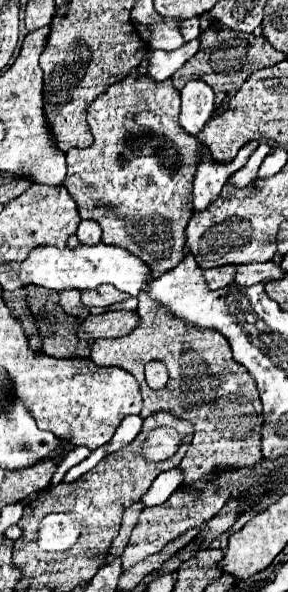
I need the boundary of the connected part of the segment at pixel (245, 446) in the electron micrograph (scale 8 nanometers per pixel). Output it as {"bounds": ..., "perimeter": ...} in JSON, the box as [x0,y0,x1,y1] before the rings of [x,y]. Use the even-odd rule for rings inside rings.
{"bounds":[91,293,263,487],"perimeter":[[[145,293],[139,295],[139,307],[137,307],[139,323],[137,327],[119,339],[97,339],[91,345],[91,359],[101,365],[101,367],[121,367],[129,371],[137,383],[141,385],[141,395],[143,395],[143,409],[141,409],[141,419],[147,419],[149,415],[157,411],[169,411],[177,419],[185,419],[195,427],[193,441],[189,445],[189,451],[185,453],[183,461],[179,463],[179,471],[183,473],[183,483],[181,487],[191,487],[195,481],[199,481],[205,475],[217,473],[217,471],[227,471],[227,469],[245,469],[245,467],[255,467],[261,463],[263,453],[261,453],[261,427],[263,427],[263,409],[259,401],[259,391],[255,385],[255,379],[243,365],[239,365],[229,349],[227,339],[221,333],[215,331],[201,331],[191,325],[183,325],[181,321],[175,321],[175,317],[169,317],[161,305],[147,297]],[[147,359],[157,359],[167,365],[169,369],[169,381],[163,389],[153,391],[147,387],[145,377],[143,377],[143,367]]]}

